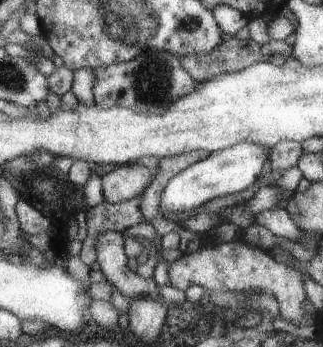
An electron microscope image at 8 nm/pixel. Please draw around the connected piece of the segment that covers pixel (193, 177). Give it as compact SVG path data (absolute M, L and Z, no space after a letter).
M239 143L225 151L213 153L204 161L187 167L185 171L175 175L161 193L160 220L168 214L184 213L201 207L207 201L229 194L241 193L248 187L251 189L255 181L262 177L263 167L270 160L267 148L257 143Z

